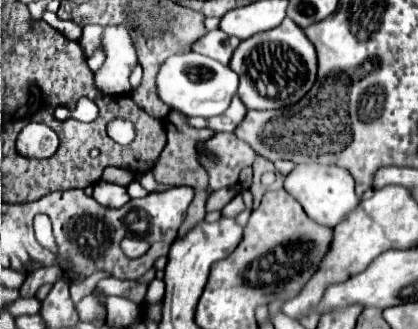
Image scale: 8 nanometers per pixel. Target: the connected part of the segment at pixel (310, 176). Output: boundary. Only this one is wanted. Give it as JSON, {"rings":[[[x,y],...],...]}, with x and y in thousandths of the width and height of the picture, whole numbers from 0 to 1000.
{"rings":[[[713,498],[679,553],[679,571],[722,620],[727,644],[761,681],[799,693],[861,620],[847,578],[847,541],[823,511],[770,505],[770,498]]]}

